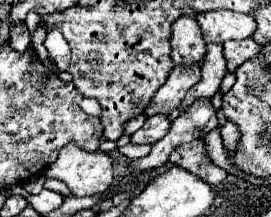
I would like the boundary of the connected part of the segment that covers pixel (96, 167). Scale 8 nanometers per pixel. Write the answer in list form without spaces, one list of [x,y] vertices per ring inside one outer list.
[[[71,142],[71,144],[61,148],[59,158],[45,170],[45,176],[63,180],[69,186],[71,194],[75,194],[75,196],[103,194],[113,182],[113,158],[109,154],[105,154],[105,152],[81,150],[75,142]]]

